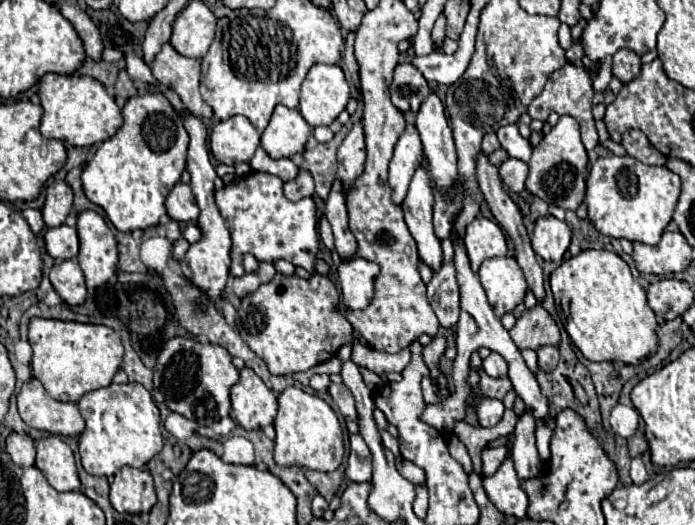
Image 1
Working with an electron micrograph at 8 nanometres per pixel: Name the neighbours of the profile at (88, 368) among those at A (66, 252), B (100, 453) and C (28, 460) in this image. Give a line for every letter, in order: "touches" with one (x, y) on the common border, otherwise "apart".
A: apart
B: touches (94, 389)
C: apart

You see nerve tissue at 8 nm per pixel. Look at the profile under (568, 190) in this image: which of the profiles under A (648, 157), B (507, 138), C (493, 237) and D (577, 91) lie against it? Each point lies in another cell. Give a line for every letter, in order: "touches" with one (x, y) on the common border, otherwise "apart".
A: apart
B: touches (531, 154)
C: apart
D: touches (579, 130)

